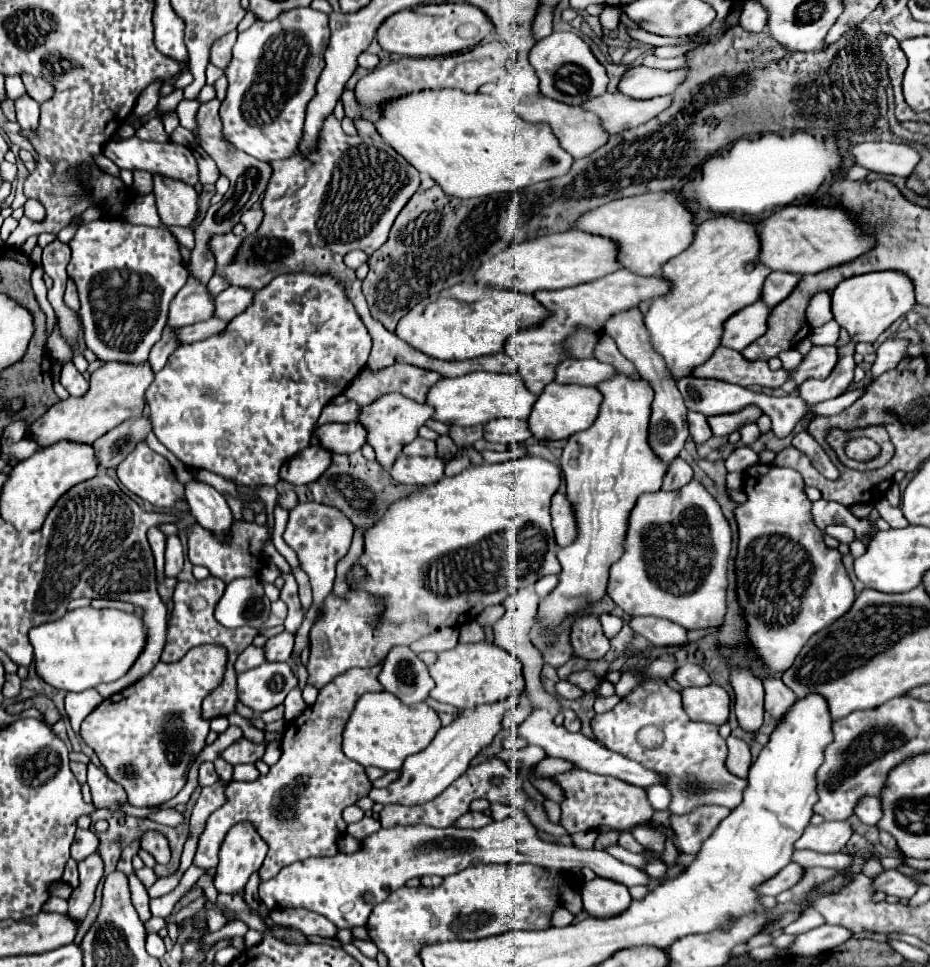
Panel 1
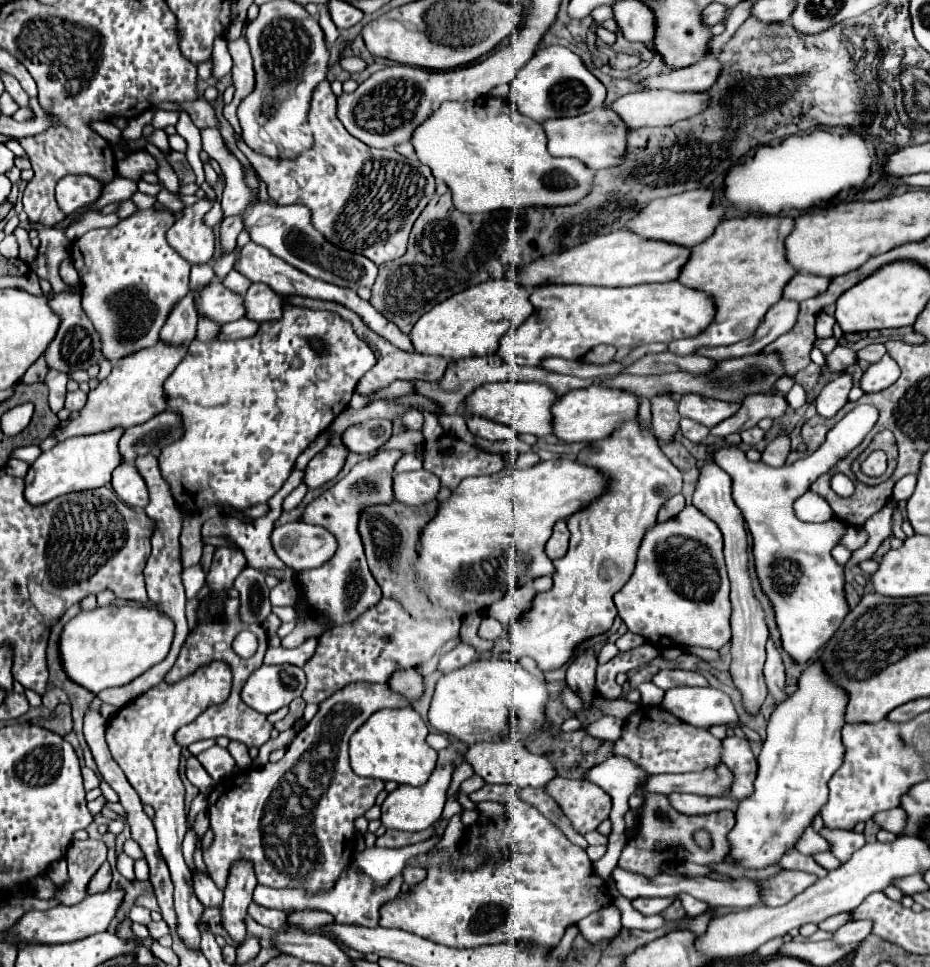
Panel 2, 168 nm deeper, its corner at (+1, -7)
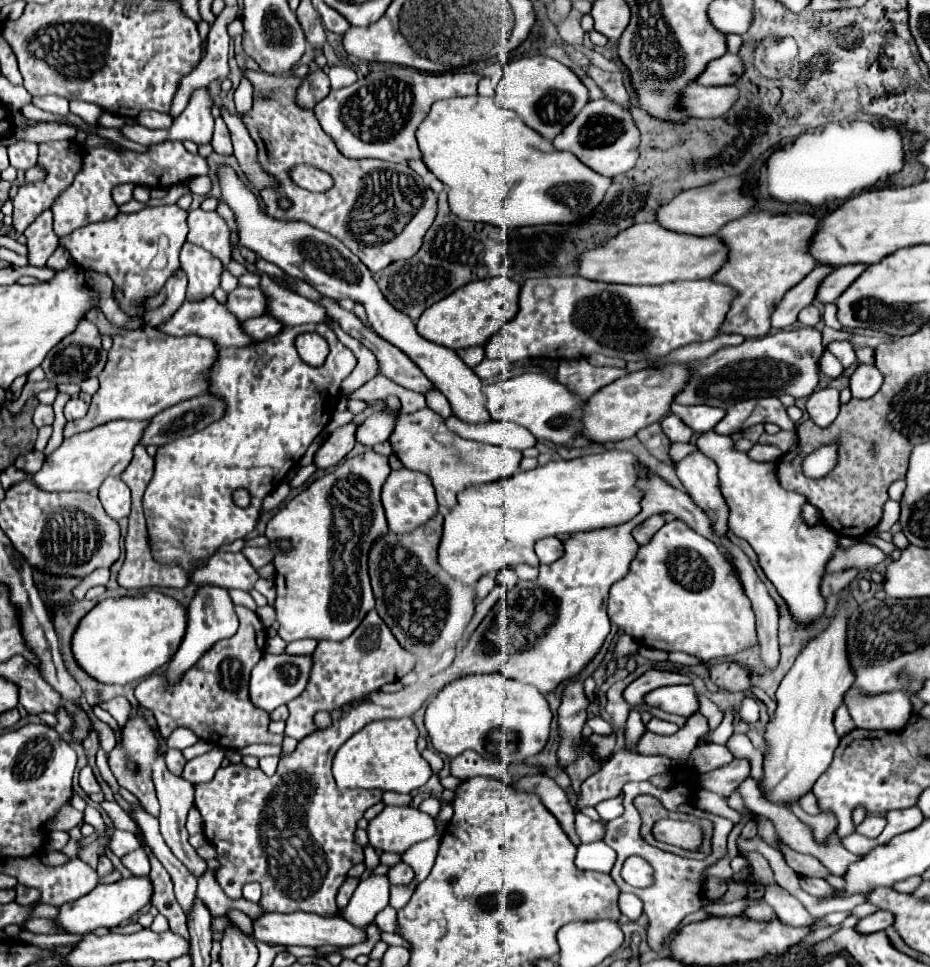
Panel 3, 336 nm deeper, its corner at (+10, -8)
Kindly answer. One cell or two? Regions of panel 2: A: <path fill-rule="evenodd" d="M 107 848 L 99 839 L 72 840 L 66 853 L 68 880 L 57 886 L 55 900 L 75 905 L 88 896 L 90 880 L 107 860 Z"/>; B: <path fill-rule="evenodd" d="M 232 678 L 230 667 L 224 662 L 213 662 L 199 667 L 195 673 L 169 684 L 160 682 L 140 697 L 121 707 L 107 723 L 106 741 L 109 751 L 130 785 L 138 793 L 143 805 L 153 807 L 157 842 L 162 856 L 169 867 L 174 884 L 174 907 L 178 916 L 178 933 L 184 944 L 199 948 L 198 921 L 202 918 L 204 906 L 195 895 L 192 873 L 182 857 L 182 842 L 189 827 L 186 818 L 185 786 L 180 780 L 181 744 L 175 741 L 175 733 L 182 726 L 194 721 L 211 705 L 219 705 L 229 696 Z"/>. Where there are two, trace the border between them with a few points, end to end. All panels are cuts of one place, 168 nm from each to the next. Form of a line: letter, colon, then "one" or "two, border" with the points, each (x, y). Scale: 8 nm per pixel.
A: one
B: one

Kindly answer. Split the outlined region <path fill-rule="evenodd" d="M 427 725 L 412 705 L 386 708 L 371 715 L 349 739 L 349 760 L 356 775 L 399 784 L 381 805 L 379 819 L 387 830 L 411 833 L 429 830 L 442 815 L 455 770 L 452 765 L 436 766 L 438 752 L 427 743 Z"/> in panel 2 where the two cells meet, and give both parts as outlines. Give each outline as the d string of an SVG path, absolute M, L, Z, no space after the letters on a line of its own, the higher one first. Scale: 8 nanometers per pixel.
M412 705L376 711L349 739L349 760L354 773L360 777L380 779L382 782L396 782L399 785L411 787L420 787L425 784L431 779L438 761L438 752L430 747L426 740L429 734L427 725Z
M452 765L435 767L431 779L420 787L399 785L396 790L386 796L381 805L382 815L379 818L382 821L381 825L387 830L414 833L429 830L429 827L437 824L446 803L453 771L455 770Z

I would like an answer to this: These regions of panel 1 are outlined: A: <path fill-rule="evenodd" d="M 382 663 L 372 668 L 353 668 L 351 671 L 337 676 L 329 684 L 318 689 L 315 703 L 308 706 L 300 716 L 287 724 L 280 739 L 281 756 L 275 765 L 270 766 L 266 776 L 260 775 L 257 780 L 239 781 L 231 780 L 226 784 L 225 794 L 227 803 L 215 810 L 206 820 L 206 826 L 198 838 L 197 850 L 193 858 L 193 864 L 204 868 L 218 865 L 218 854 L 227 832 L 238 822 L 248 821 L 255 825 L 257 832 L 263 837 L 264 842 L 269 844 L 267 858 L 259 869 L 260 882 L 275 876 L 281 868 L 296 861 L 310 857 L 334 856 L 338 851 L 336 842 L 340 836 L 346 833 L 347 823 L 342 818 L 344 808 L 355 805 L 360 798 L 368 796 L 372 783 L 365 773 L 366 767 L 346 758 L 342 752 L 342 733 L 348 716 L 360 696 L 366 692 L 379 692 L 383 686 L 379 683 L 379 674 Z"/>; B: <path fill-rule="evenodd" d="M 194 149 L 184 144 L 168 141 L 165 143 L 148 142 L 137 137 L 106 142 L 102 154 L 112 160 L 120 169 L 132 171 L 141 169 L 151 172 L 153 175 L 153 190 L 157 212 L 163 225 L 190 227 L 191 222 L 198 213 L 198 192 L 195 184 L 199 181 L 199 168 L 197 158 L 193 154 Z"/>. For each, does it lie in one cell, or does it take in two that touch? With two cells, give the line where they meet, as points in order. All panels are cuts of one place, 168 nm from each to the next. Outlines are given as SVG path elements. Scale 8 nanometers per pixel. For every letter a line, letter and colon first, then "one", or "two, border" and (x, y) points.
A: one
B: two, border (152, 173), (158, 172), (169, 177), (182, 179), (193, 186)

